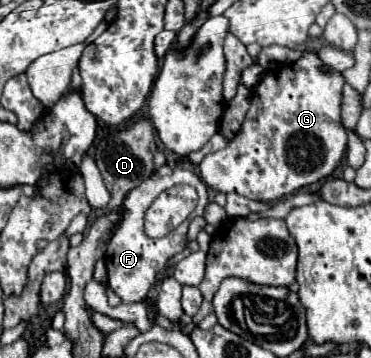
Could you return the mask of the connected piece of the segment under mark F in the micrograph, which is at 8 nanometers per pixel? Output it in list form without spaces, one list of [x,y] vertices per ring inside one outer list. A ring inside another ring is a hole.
[[[172,165],[160,167],[160,169],[158,169],[152,177],[148,177],[140,187],[132,189],[132,191],[126,195],[126,199],[124,199],[124,203],[122,203],[122,207],[124,207],[126,211],[124,211],[124,215],[122,215],[122,221],[120,221],[118,229],[114,231],[114,235],[112,235],[110,243],[108,243],[108,249],[106,249],[106,255],[104,255],[104,261],[106,261],[106,267],[108,267],[108,283],[112,285],[114,293],[116,293],[124,303],[138,303],[138,301],[144,301],[144,299],[148,297],[148,291],[150,291],[150,287],[154,285],[158,271],[164,269],[166,261],[168,261],[172,255],[184,251],[186,241],[188,241],[188,239],[186,239],[188,225],[190,225],[190,221],[192,221],[194,217],[198,217],[198,215],[204,213],[206,203],[208,203],[208,191],[206,191],[204,181],[202,181],[192,169],[176,167],[176,165],[174,165],[174,167],[172,167]],[[178,183],[192,185],[192,187],[198,191],[200,201],[198,201],[194,213],[190,215],[190,219],[186,219],[186,223],[184,223],[178,231],[174,231],[174,233],[170,233],[170,235],[162,237],[162,239],[150,239],[150,237],[144,233],[144,215],[146,215],[146,209],[154,203],[154,199],[158,197],[158,193],[162,193],[162,191],[166,191],[166,189],[178,185]]]

